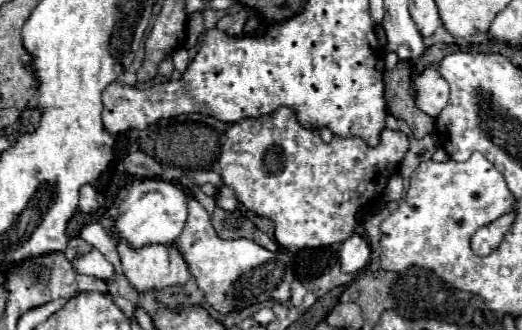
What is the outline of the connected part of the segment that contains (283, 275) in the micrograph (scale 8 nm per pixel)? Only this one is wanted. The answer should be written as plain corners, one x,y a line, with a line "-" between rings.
194,198
188,200
188,220
182,236
174,242
184,254
190,272
196,276
198,286
204,290
206,300
218,312
230,312
246,308
254,302
290,300
290,284
294,282
294,266
290,256
280,252
270,252
248,238
222,240
212,228
208,212

